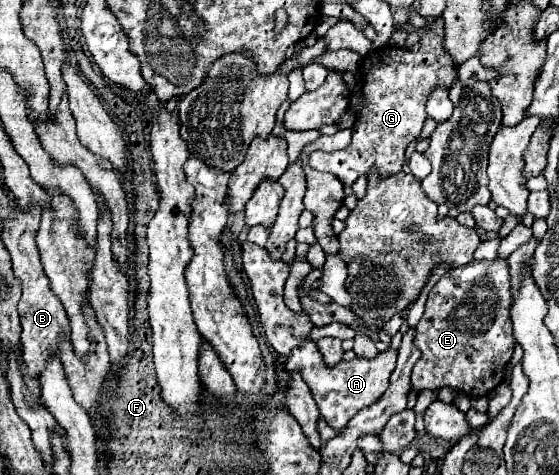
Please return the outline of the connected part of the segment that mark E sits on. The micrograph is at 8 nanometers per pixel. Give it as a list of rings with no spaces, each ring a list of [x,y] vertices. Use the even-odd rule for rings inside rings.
[[[474,260],[448,270],[430,290],[424,316],[414,330],[414,344],[418,344],[422,356],[412,368],[412,388],[434,392],[448,386],[478,398],[500,386],[516,346],[508,314],[510,304],[506,260]]]

